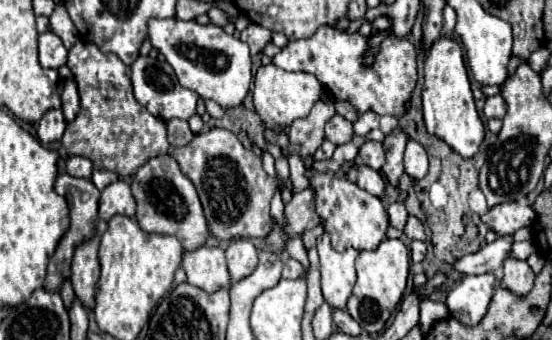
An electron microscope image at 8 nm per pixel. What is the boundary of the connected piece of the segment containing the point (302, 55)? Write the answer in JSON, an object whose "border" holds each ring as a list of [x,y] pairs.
{"border":[[[322,25],[312,37],[288,43],[272,63],[284,71],[306,71],[312,73],[332,95],[334,99],[348,99],[360,111],[374,111],[378,115],[402,117],[406,113],[406,103],[410,103],[412,91],[416,87],[416,49],[410,41],[400,41],[392,35],[392,69],[378,71],[378,63],[370,71],[362,65],[362,55],[366,51],[366,39],[360,33],[338,31],[330,25]]]}

